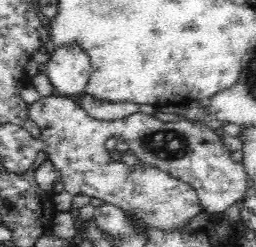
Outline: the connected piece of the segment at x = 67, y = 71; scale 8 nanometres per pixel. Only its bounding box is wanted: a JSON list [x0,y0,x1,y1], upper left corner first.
[45,43,91,98]

